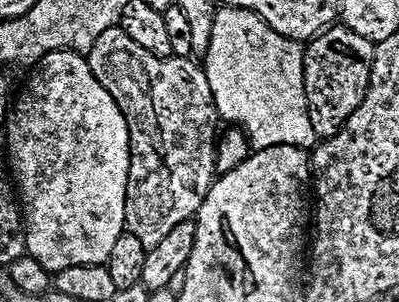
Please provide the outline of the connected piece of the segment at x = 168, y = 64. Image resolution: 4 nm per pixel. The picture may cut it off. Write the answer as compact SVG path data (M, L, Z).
M118 24L109 26L107 30L100 32L100 36L96 36L92 48L86 54L86 63L92 68L92 76L96 76L96 80L100 80L100 84L104 84L104 88L108 88L112 100L116 100L116 104L128 124L130 140L144 140L144 134L146 134L148 136L146 142L150 142L152 150L166 150L166 154L168 154L168 156L156 156L154 162L164 162L164 170L170 170L170 164L174 164L174 170L172 170L174 174L176 174L176 158L184 158L184 156L176 156L174 150L178 150L178 148L172 148L172 146L182 144L184 148L180 148L180 150L190 152L186 158L188 158L188 164L192 164L192 166L188 166L188 182L184 182L184 186L182 186L184 196L178 194L180 188L174 190L176 192L176 208L160 224L154 224L148 228L142 226L142 214L140 214L142 210L138 210L140 200L136 200L134 194L126 194L125 229L132 236L136 236L136 240L140 240L140 244L144 244L148 248L160 244L160 240L164 240L164 236L175 233L179 226L189 223L197 215L200 204L205 200L207 192L210 191L210 183L216 178L216 131L219 129L220 119L206 71L199 63L197 66L194 62L197 61L193 57L157 58L152 56L152 52L148 52L148 48L140 48L140 44L136 44L136 40L132 40L132 36L128 36L128 32L124 32L121 25Z

